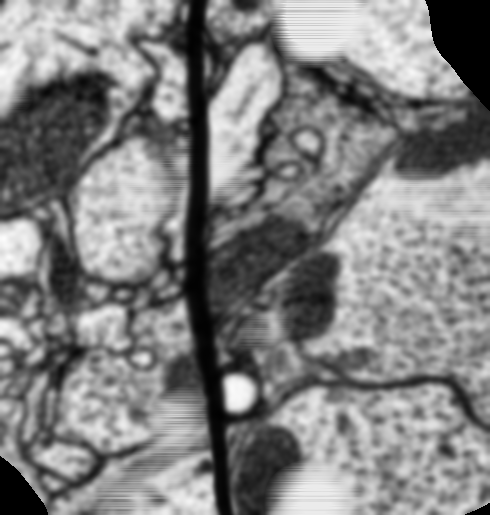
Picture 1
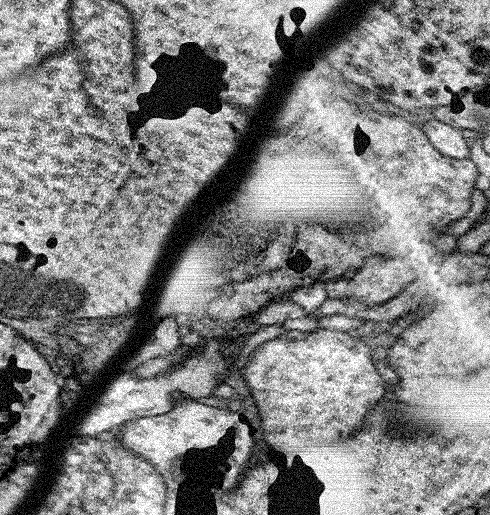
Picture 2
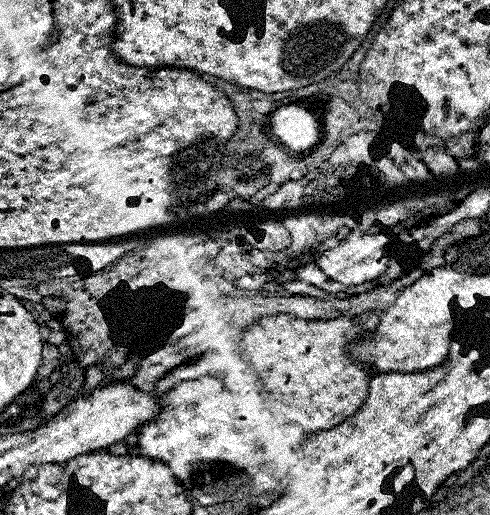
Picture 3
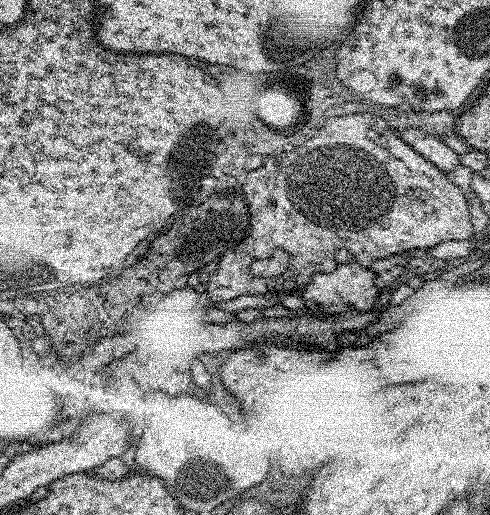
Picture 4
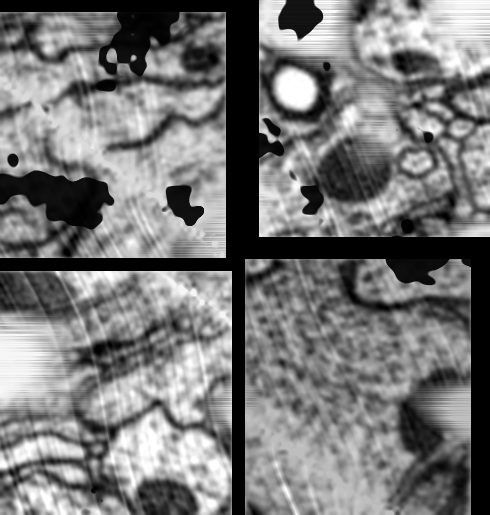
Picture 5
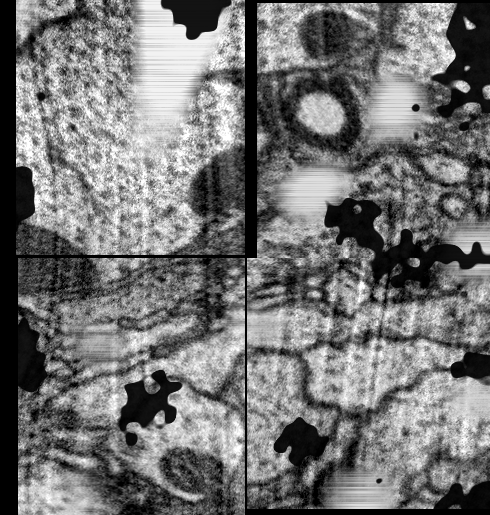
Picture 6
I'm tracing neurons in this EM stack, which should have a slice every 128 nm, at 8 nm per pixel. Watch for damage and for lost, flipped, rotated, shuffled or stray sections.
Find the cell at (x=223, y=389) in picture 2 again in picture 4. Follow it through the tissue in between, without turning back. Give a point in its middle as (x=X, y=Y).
(x=202, y=378)

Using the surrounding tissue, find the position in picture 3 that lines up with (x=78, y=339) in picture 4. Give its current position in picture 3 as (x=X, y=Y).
(x=94, y=321)

